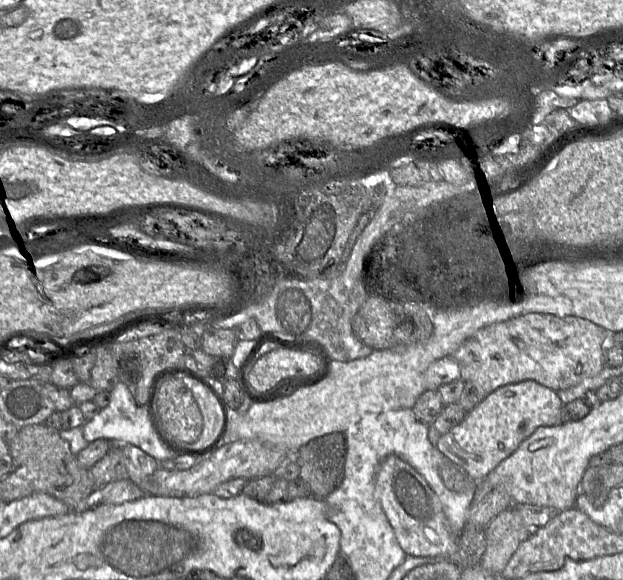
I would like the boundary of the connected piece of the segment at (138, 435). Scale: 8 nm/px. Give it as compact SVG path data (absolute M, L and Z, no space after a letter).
M121 381L110 391L109 404L91 420L86 421L82 428L84 438L89 443L97 439L106 439L112 444L131 444L140 448L159 463L175 457L175 454L158 439L152 429L146 410L135 402L128 387Z

